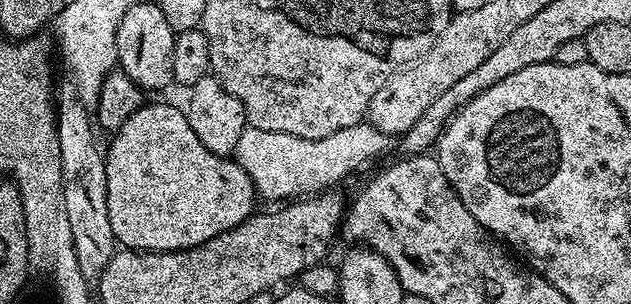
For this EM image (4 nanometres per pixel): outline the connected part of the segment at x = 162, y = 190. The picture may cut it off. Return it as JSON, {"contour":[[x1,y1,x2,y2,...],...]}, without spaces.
{"contour":[[147,101,139,110,132,112,132,116,128,116,128,120,124,120,124,124,119,130,113,131,111,138,114,139,111,140,110,147,107,148,106,146,104,150,106,183,108,184,108,221,112,223,115,243,121,244,125,249,191,250,193,246,199,246,208,240,212,240,212,236,220,236,225,230,236,228,251,214,255,213,256,195,248,172,244,172,244,168,240,168,240,164,229,157,208,152,208,148,204,148,204,144,200,144,196,132,192,132,192,124,188,124,185,109,178,107,177,110,176,107,169,106,166,102]]}

